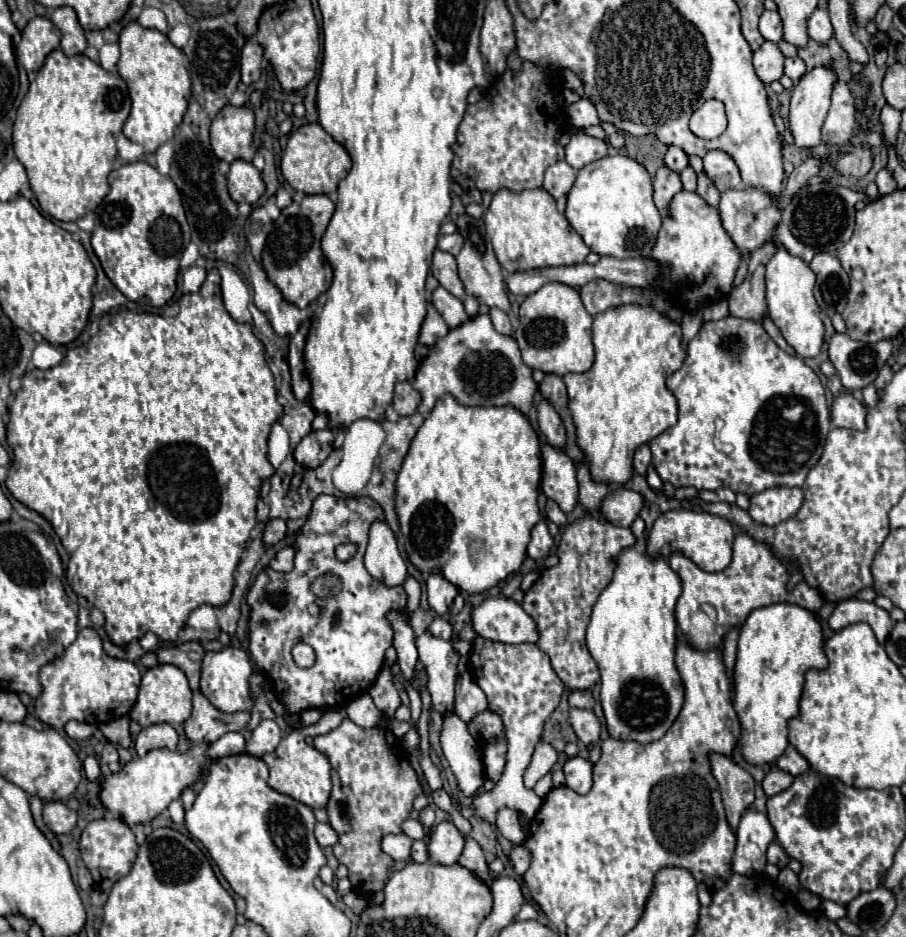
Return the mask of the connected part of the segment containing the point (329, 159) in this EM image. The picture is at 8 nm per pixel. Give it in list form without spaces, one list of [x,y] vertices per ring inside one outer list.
[[[308,123],[300,129],[296,129],[286,145],[286,151],[280,161],[280,169],[284,179],[294,187],[296,191],[304,195],[330,195],[338,189],[338,183],[348,175],[352,167],[350,155],[346,149],[336,143],[318,123]]]

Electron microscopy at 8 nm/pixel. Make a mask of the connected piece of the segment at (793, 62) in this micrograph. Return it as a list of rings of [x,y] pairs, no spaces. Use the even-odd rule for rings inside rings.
[[[786,57],[784,73],[796,83],[806,73],[806,65],[804,65],[804,61],[800,57]]]

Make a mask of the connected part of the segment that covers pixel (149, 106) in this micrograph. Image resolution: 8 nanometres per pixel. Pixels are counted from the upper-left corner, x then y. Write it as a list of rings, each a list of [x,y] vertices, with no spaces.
[[[138,21],[128,23],[120,31],[120,59],[118,73],[128,85],[132,111],[124,123],[124,135],[140,143],[146,153],[154,153],[162,143],[170,141],[176,127],[182,123],[182,117],[190,99],[190,75],[182,65],[182,51],[170,43],[170,39],[156,31],[146,29]]]

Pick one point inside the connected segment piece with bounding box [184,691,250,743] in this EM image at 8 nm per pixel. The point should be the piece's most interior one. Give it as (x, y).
(206, 724)

